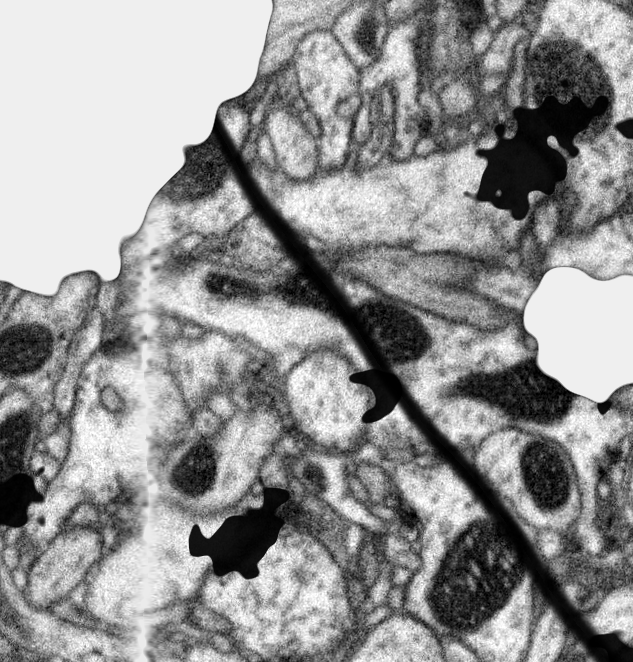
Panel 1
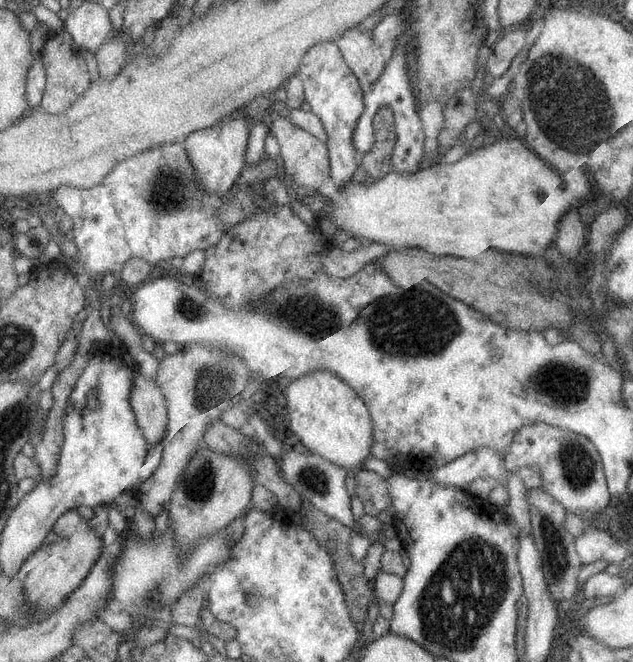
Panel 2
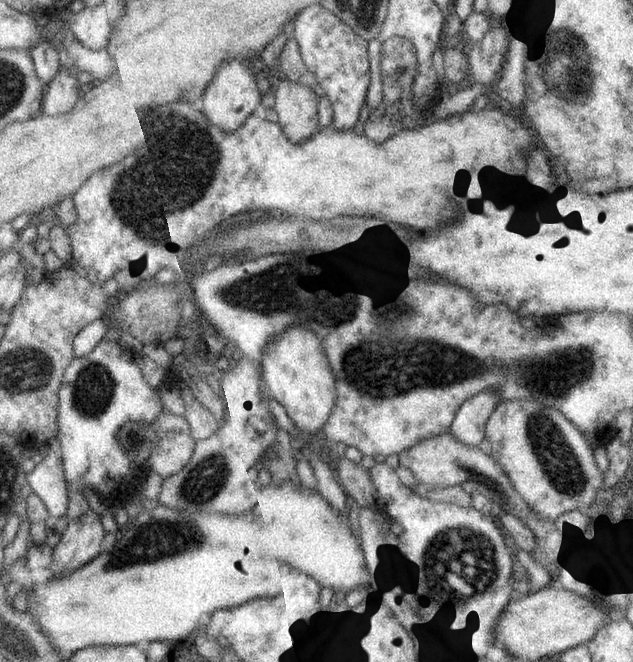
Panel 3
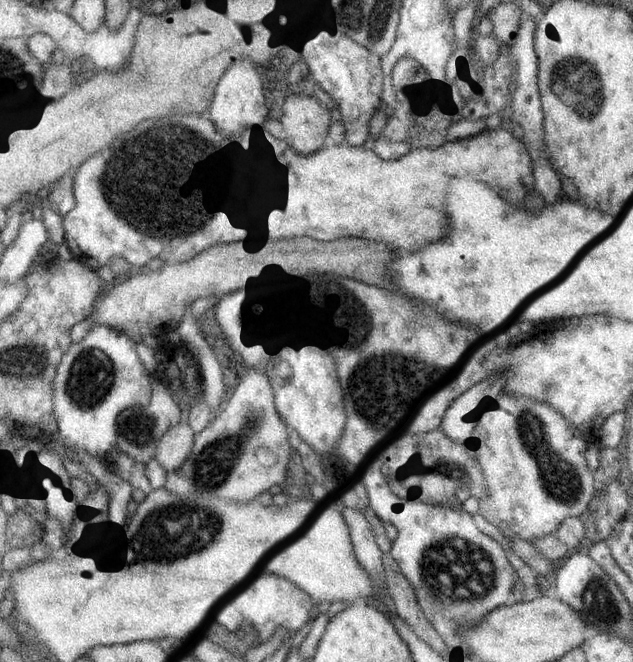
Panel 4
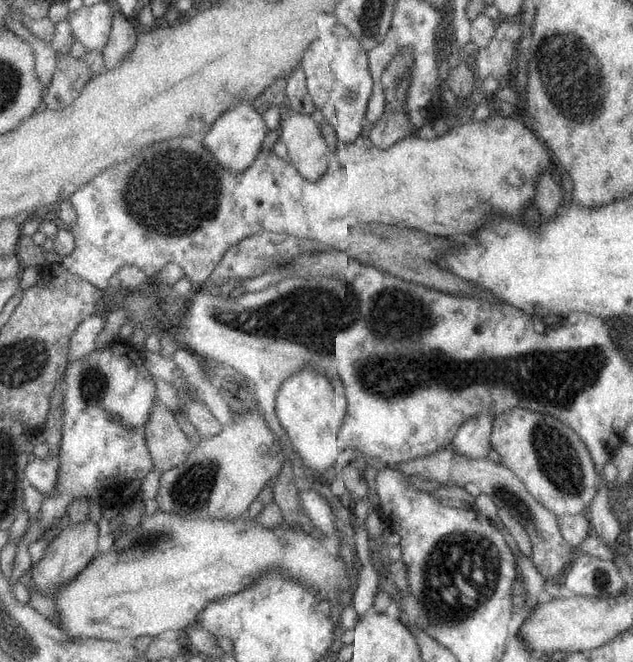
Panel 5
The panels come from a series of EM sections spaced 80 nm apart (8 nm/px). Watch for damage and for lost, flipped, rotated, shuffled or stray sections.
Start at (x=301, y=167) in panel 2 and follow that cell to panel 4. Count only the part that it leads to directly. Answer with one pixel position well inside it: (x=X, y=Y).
(x=305, y=121)

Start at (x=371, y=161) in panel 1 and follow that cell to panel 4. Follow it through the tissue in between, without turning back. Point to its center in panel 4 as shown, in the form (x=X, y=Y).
(x=415, y=126)

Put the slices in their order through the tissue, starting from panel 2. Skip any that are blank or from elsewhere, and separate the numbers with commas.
2, 1, 5, 3, 4

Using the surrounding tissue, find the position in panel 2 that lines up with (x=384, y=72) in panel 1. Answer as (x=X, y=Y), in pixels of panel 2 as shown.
(x=384, y=80)

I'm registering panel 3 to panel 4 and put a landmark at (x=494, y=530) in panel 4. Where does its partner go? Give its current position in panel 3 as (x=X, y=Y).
(x=500, y=523)

